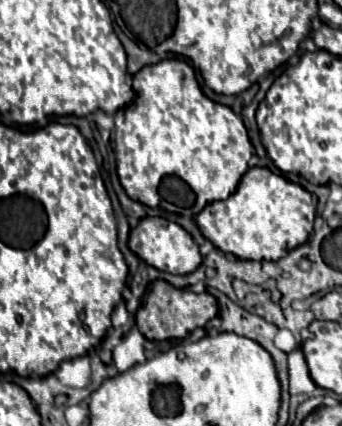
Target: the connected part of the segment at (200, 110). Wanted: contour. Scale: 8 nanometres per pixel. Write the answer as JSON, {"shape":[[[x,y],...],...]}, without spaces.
{"shape":[[[173,58],[143,66],[133,76],[133,90],[137,92],[137,100],[114,116],[114,150],[121,186],[131,200],[137,200],[151,210],[163,208],[167,214],[177,214],[177,218],[171,220],[183,226],[185,222],[193,224],[205,204],[225,200],[233,194],[241,176],[247,172],[249,158],[253,156],[247,128],[229,106],[217,104],[201,92],[195,70],[185,60]]]}

